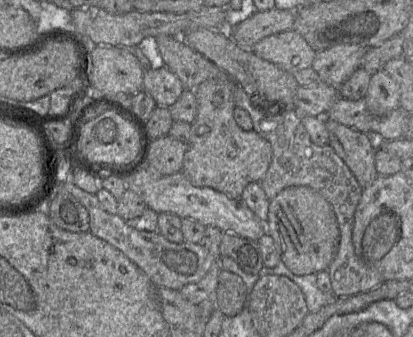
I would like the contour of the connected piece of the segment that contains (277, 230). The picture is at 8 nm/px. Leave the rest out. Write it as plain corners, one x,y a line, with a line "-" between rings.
305,186
288,187
270,200
266,228
281,261
299,276
327,271
340,241
339,226
332,206
317,191

